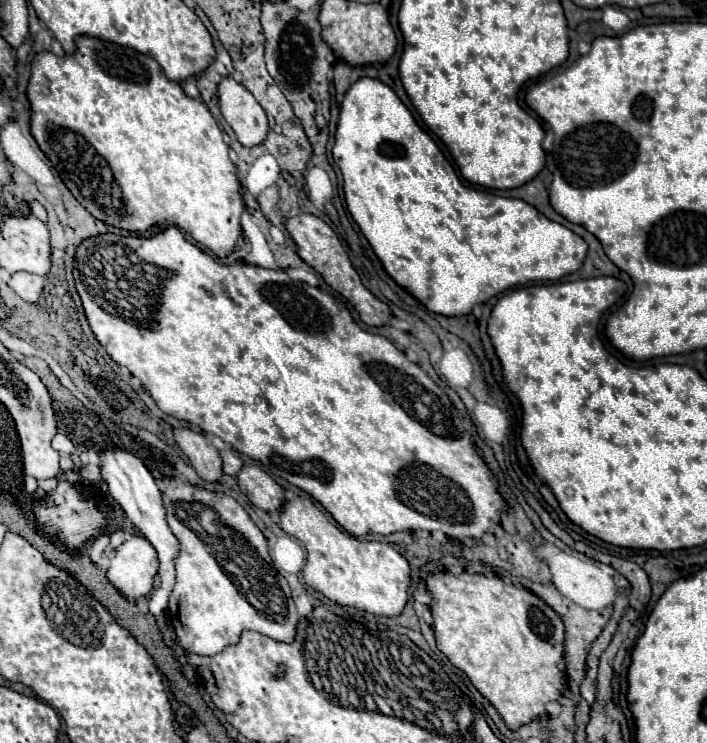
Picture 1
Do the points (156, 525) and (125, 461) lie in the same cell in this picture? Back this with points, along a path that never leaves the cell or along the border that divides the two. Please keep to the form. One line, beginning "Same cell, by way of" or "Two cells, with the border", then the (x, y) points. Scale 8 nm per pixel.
Same cell, by way of (135, 484)

